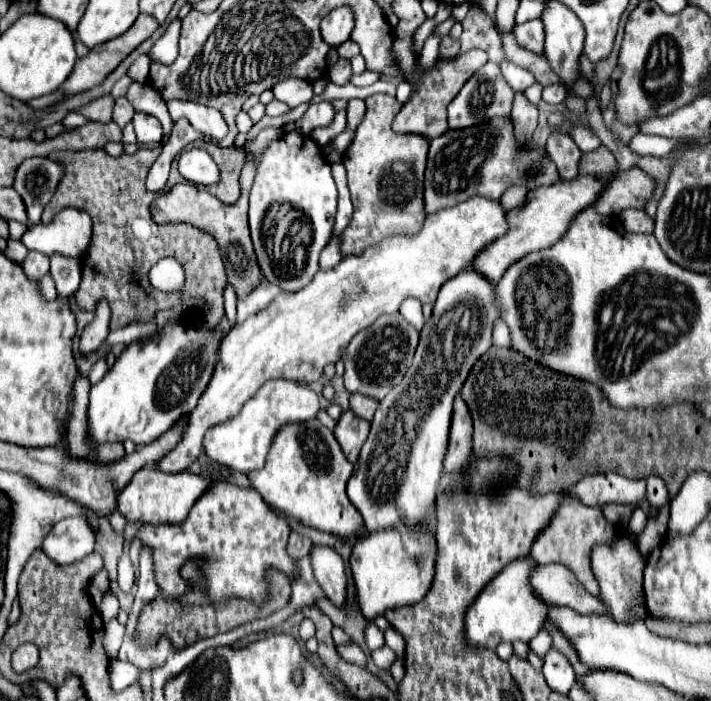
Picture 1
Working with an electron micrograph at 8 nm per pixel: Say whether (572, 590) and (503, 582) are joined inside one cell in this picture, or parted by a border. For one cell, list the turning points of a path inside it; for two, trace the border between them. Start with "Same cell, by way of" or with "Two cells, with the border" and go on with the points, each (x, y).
Two cells, with the border (537, 564), (536, 567), (534, 567), (533, 573), (531, 574), (530, 583), (532, 584), (533, 590), (539, 595), (539, 598), (542, 598), (549, 605)

